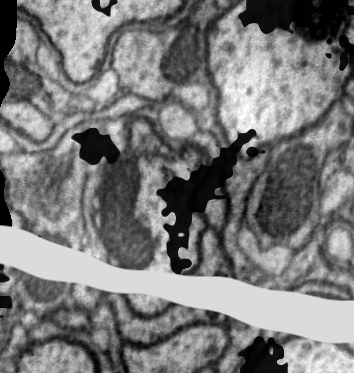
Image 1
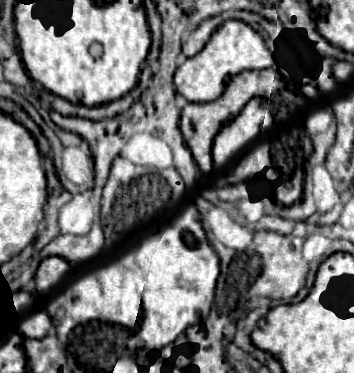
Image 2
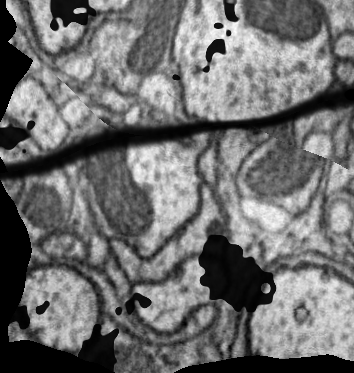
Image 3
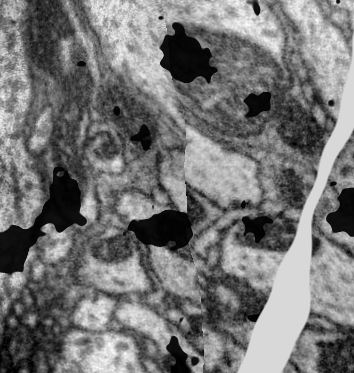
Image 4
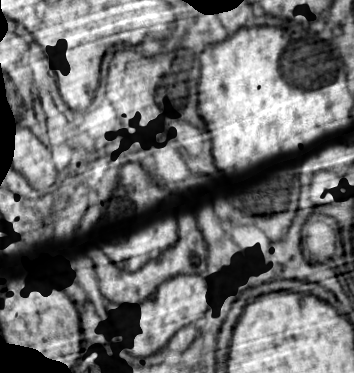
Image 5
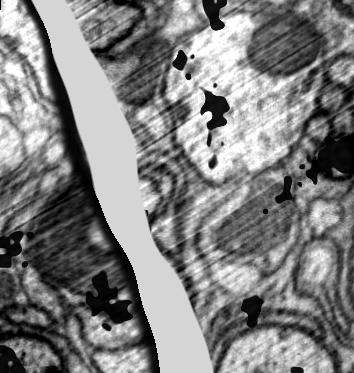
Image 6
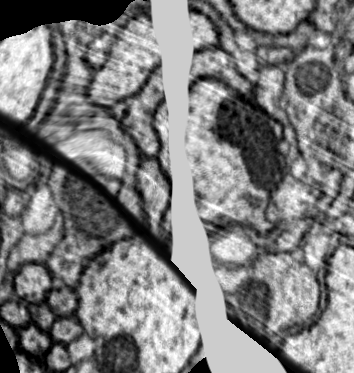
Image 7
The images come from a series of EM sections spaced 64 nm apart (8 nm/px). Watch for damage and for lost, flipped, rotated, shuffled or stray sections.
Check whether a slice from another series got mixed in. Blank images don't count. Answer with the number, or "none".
4

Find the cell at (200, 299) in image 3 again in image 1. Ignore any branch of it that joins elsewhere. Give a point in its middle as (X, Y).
(158, 369)

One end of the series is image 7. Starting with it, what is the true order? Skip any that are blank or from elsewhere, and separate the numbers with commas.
7, 1, 5, 6, 2, 3

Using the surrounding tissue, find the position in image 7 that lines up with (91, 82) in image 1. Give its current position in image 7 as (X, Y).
(332, 251)

